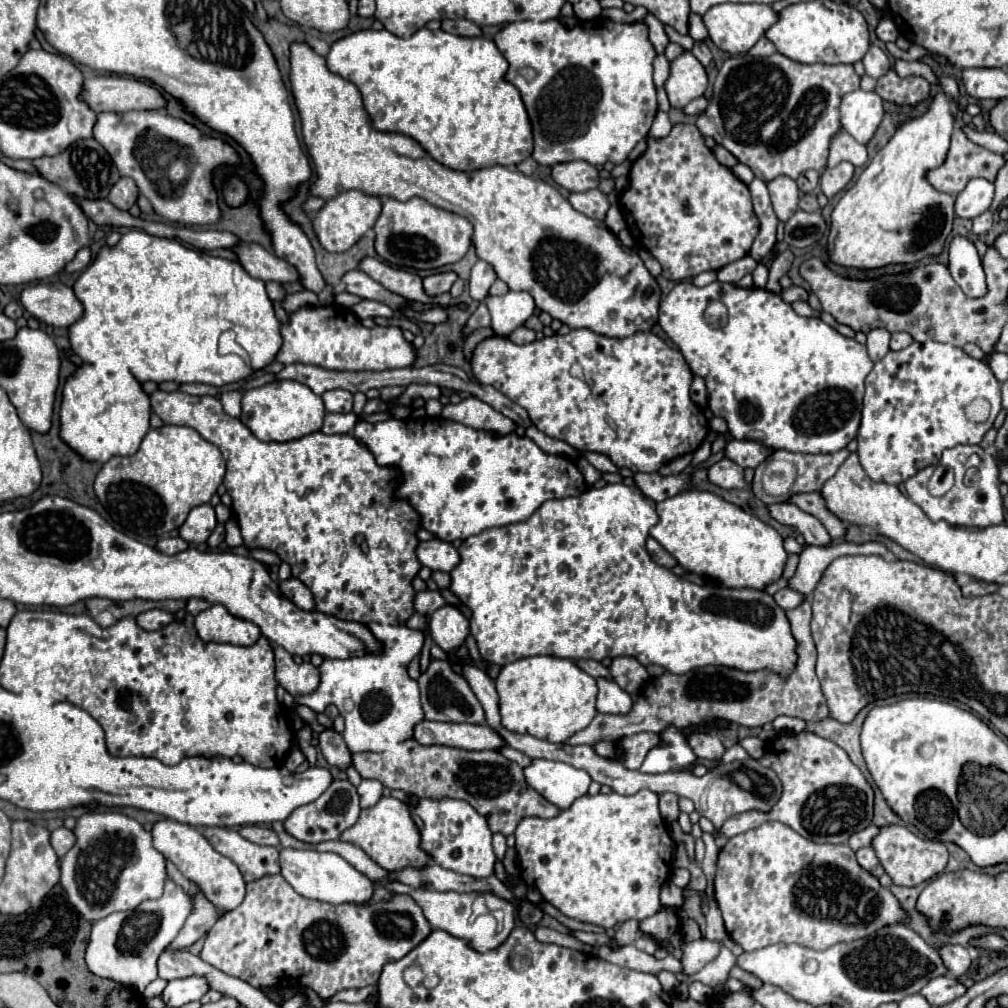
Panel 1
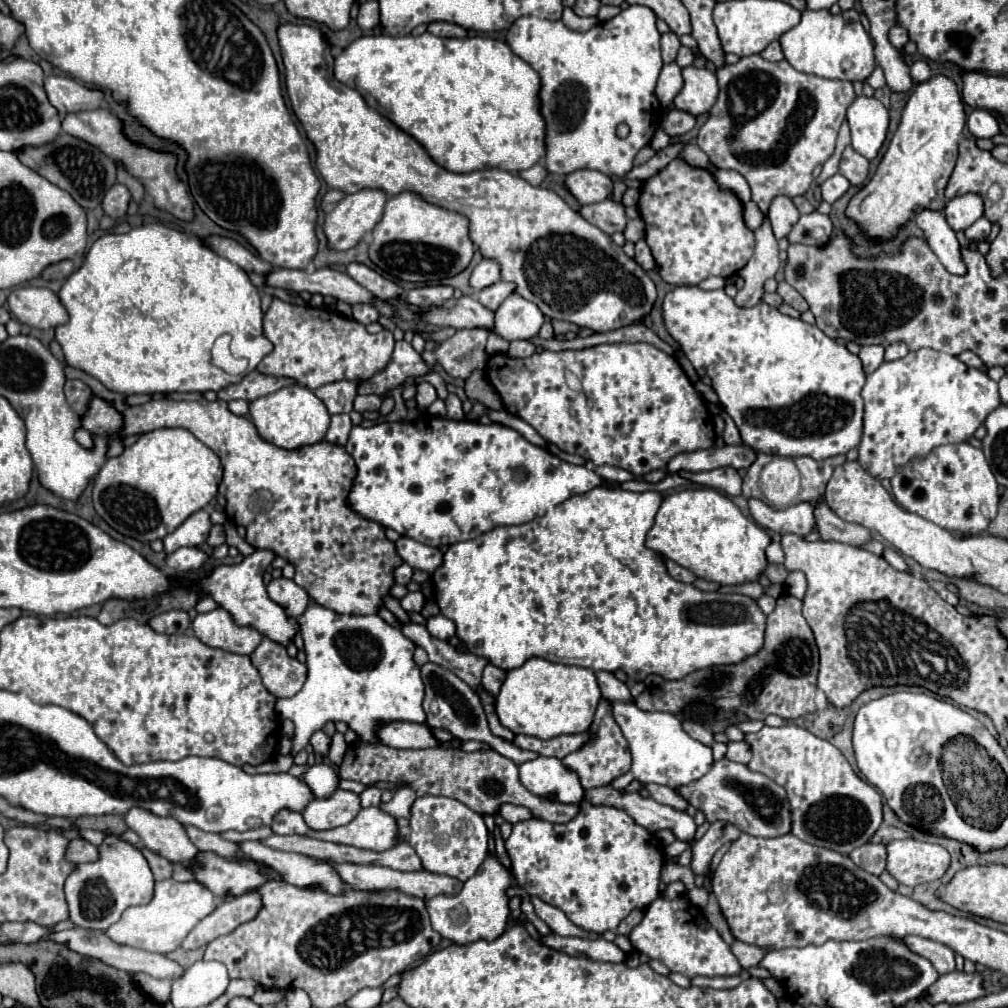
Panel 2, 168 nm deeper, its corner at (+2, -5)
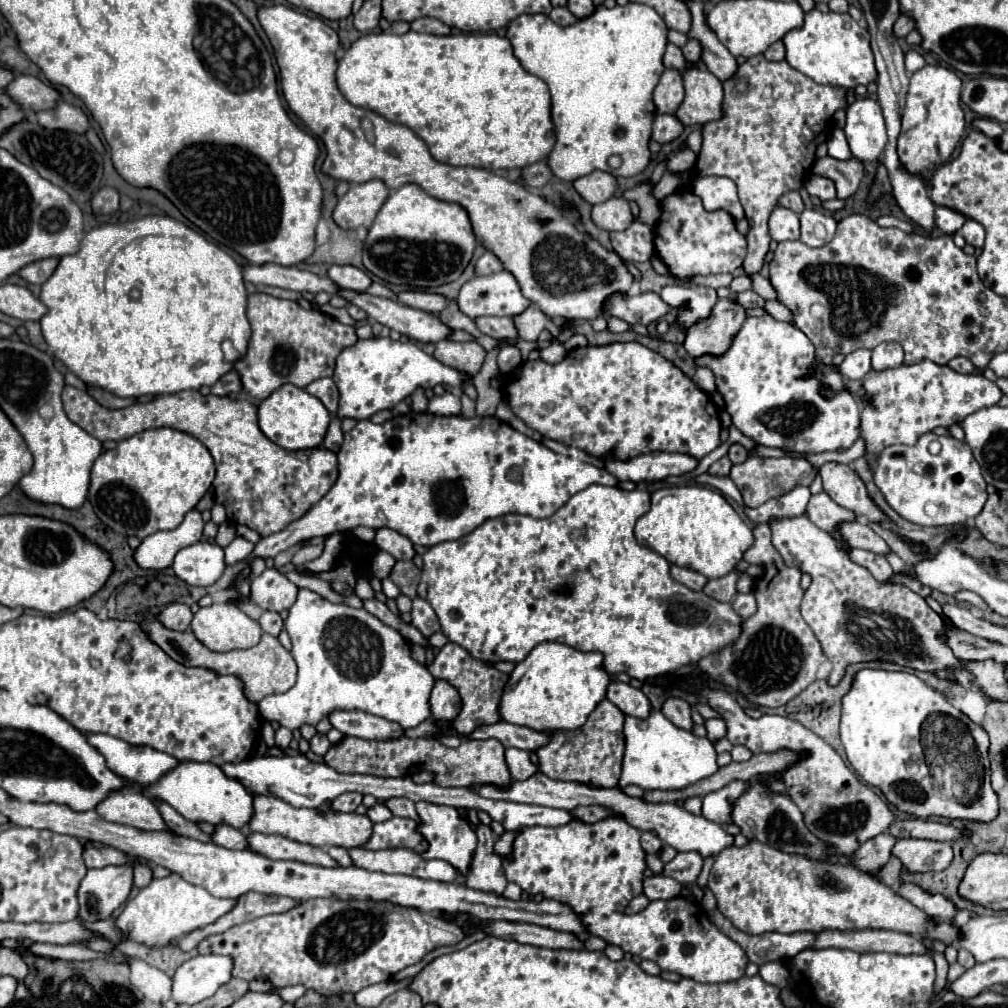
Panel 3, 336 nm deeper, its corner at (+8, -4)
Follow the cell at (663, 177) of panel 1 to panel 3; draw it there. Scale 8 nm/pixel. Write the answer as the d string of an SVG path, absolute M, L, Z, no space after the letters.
M683 188L663 200L663 214L655 228L655 250L673 276L689 278L697 274L733 272L743 264L747 240L737 232L735 220L725 210L707 212L691 188Z

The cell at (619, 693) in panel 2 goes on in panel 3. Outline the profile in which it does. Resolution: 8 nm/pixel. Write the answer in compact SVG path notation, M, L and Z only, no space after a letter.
M611 682L609 690L607 690L607 698L627 716L635 716L635 718L641 718L645 720L649 714L651 714L651 702L649 698L639 690L639 688L633 688L629 684L623 684L623 682Z

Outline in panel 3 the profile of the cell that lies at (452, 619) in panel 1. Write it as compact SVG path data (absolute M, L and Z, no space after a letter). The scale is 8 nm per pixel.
M415 598L413 600L413 610L411 610L411 624L425 636L429 638L433 632L439 632L439 618L435 614L435 610L431 608L431 604L427 604L427 600L423 598Z

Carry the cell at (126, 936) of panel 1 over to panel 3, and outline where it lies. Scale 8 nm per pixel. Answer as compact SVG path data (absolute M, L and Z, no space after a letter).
M169 874L167 878L153 880L149 886L141 888L139 894L125 904L121 916L115 922L129 940L153 948L163 948L187 932L193 932L195 928L213 924L235 904L237 898L215 898L205 888L185 882L179 874Z

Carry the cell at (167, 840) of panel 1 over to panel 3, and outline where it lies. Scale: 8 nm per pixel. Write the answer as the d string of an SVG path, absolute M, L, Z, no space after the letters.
M131 784L109 792L107 798L97 804L95 810L109 822L127 824L139 830L169 830L161 814L157 812L155 802Z

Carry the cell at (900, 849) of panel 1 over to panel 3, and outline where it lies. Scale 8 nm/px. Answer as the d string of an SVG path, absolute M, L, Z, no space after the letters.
M901 838L893 848L909 872L939 872L945 870L953 860L951 842L919 840L919 838Z

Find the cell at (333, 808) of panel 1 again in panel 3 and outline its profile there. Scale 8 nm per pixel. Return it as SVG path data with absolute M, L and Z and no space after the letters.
M345 792L341 796L337 796L331 804L331 810L335 812L355 812L355 808L361 804L363 794L359 792Z

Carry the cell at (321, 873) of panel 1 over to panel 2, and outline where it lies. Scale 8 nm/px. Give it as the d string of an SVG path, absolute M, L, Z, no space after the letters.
M245 841L241 843L241 851L245 857L263 861L269 867L273 867L281 879L289 885L307 889L307 891L323 891L323 893L343 893L345 891L345 881L333 873L333 865L327 861L315 859L315 857L305 857L299 853L285 853L285 851L275 851L259 841Z

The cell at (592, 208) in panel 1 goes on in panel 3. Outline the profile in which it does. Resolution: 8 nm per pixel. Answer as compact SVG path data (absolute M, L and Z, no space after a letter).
M609 198L607 202L593 206L591 216L599 228L605 228L609 232L627 230L635 222L631 206L625 198Z

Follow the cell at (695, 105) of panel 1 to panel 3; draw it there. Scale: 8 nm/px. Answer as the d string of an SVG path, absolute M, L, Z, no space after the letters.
M657 114L653 122L653 140L667 144L683 132L683 124L673 114Z

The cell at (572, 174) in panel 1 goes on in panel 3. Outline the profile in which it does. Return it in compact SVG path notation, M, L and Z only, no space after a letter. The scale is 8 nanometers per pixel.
M595 170L579 180L573 182L575 190L589 202L589 204L601 204L609 200L617 192L617 178L609 172Z

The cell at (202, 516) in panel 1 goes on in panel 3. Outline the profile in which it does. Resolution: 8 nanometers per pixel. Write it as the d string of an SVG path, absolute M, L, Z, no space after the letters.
M191 510L191 512L185 516L185 520L181 522L179 528L167 530L167 532L159 530L159 532L143 538L141 544L139 544L137 550L135 550L135 562L137 562L137 566L143 568L143 570L165 570L165 568L169 568L169 566L173 564L173 558L175 558L175 554L177 554L181 548L187 548L187 546L191 546L191 544L197 544L199 540L203 540L203 520L201 520L199 510Z

